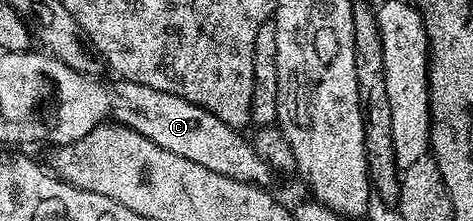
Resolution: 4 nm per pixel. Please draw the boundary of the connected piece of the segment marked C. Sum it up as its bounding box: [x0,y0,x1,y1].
[38,63,271,187]

